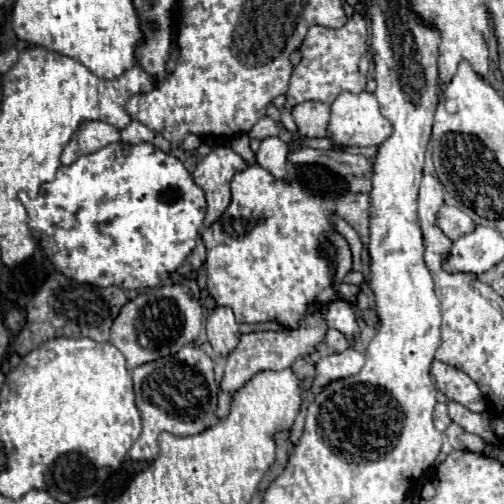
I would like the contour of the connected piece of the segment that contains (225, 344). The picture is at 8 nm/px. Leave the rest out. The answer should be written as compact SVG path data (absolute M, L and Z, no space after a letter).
M216 307L208 317L206 331L212 349L222 357L230 355L240 341L240 329L230 307Z

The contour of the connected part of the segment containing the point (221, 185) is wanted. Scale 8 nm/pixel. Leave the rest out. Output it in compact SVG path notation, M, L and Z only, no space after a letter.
M216 147L198 163L192 177L194 183L206 193L206 227L220 219L220 215L226 211L226 207L230 205L230 181L246 167L246 161L230 147Z

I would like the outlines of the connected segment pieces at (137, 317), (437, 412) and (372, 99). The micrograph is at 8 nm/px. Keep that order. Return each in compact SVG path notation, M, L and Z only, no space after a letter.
M182 285L156 287L152 291L140 293L122 307L120 315L114 319L110 329L110 343L124 353L128 369L136 369L144 363L176 355L180 347L198 339L200 329L202 329L202 307L198 299L192 297L188 287Z
M438 403L436 409L434 409L434 427L436 427L438 431L446 431L450 423L452 423L452 419L448 417L446 403Z
M362 91L358 95L342 93L336 97L336 101L332 103L332 117L330 117L328 131L332 135L332 141L342 147L368 147L368 145L384 143L392 135L392 125L380 113L376 95Z

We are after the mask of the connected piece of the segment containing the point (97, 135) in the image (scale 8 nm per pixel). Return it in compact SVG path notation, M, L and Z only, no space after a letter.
M92 121L84 123L76 137L68 143L68 147L62 153L62 165L72 165L80 155L88 155L92 151L98 151L100 147L106 147L110 143L120 141L120 131L104 121Z

